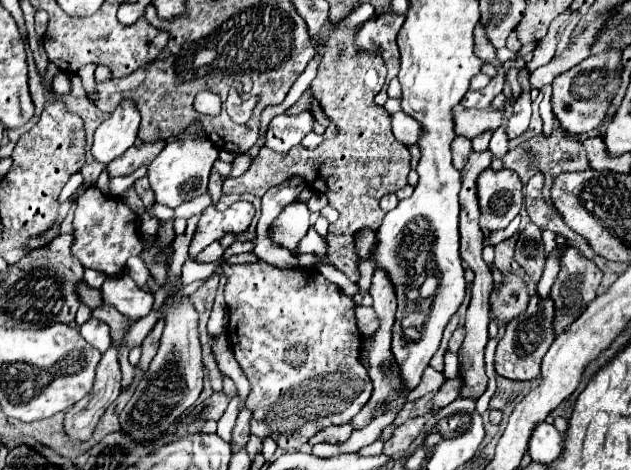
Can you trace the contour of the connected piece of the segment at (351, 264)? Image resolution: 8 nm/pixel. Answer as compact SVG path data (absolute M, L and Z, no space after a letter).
M326 21L320 33L310 37L314 49L322 45L326 47L318 65L318 75L310 83L310 91L330 123L336 125L338 135L330 141L322 141L314 151L290 149L286 155L280 155L268 147L262 147L244 175L230 177L222 185L224 193L252 193L262 197L270 187L276 187L286 179L302 177L312 191L326 195L328 203L340 213L340 217L330 225L326 237L326 257L316 255L316 265L332 265L352 283L358 283L360 277L360 257L354 249L356 233L364 227L378 229L382 225L386 213L378 205L380 197L404 187L410 171L408 147L396 141L390 127L390 115L384 107L374 103L374 97L384 87L386 65L380 53L362 51L356 47L356 33L356 27L340 29L340 25Z

